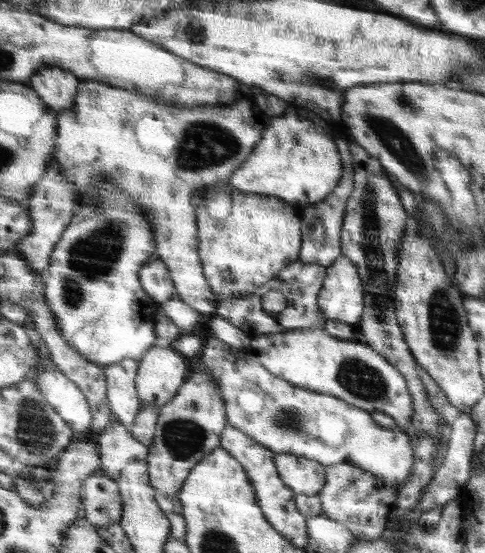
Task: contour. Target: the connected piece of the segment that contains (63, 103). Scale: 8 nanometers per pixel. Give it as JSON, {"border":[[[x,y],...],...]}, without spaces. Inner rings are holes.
{"border":[[[60,67],[39,72],[30,85],[54,109],[67,110],[78,102],[82,79]]]}

